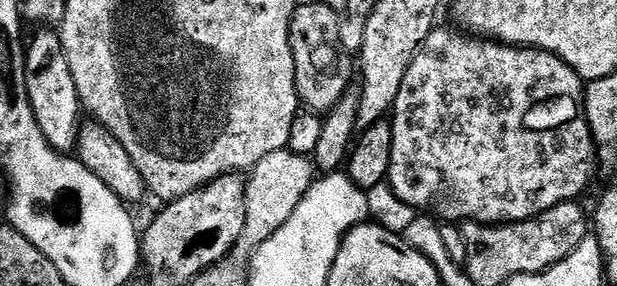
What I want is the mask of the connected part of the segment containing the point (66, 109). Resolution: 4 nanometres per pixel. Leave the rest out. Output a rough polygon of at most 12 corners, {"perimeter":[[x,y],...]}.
{"perimeter":[[35,31],[22,64],[36,123],[75,148],[80,99],[59,34]]}

